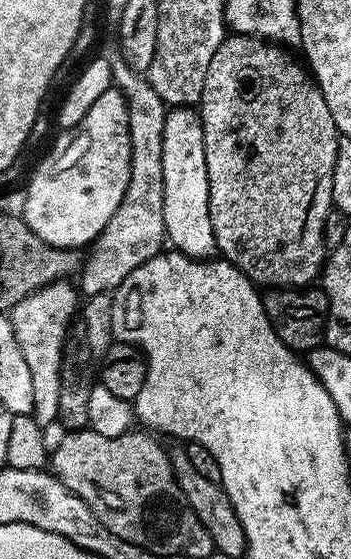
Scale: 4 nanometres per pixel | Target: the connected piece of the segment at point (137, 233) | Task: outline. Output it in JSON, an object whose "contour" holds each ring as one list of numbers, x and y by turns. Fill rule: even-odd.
{"contour":[[121,58,116,59,111,65,111,79,119,93,127,97,131,143,129,186,125,190,125,198,121,198,121,206,117,206,117,214,109,218,105,230,101,230,101,234,90,245,86,253,88,256,82,261,81,275,78,277,80,280,79,282,77,280,77,284,87,296,96,296,102,292,114,293,121,286,121,282,125,282,125,278,129,278,129,274,137,270,137,266,149,262,149,258,160,255,165,248,163,230,165,182,161,158,165,138,165,118,169,107,158,96,157,91,153,90,146,75,134,72]]}

